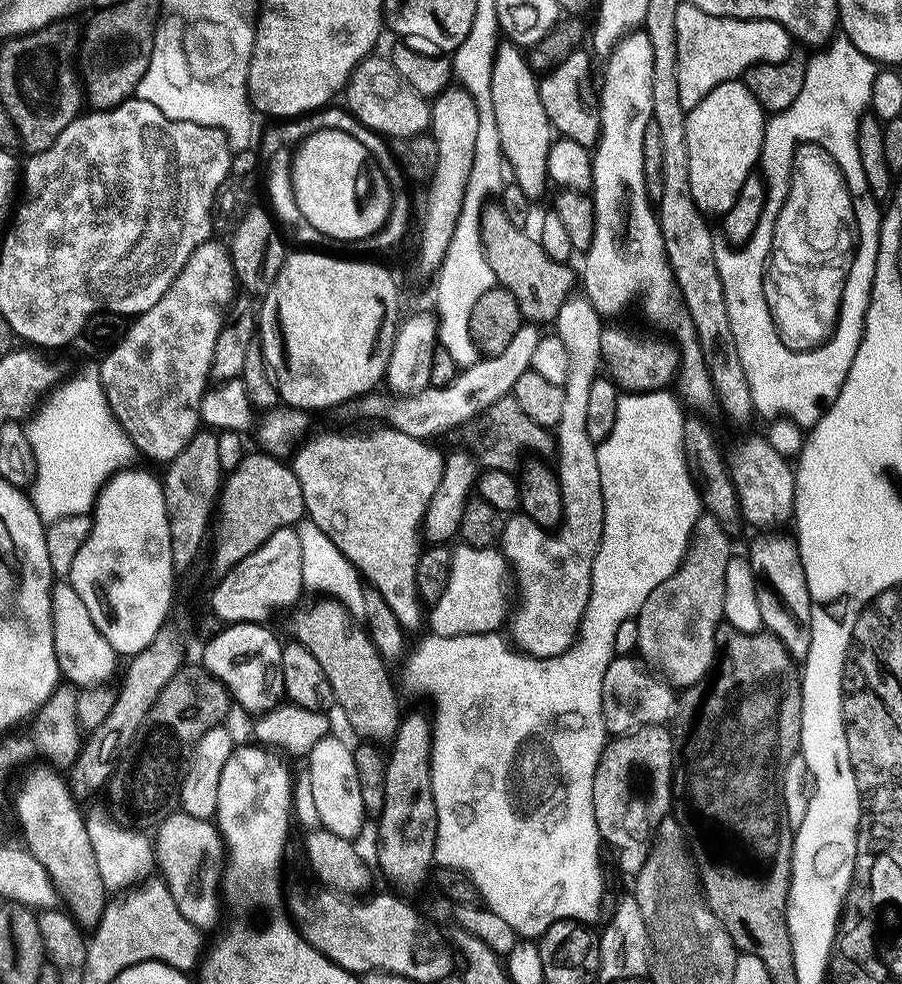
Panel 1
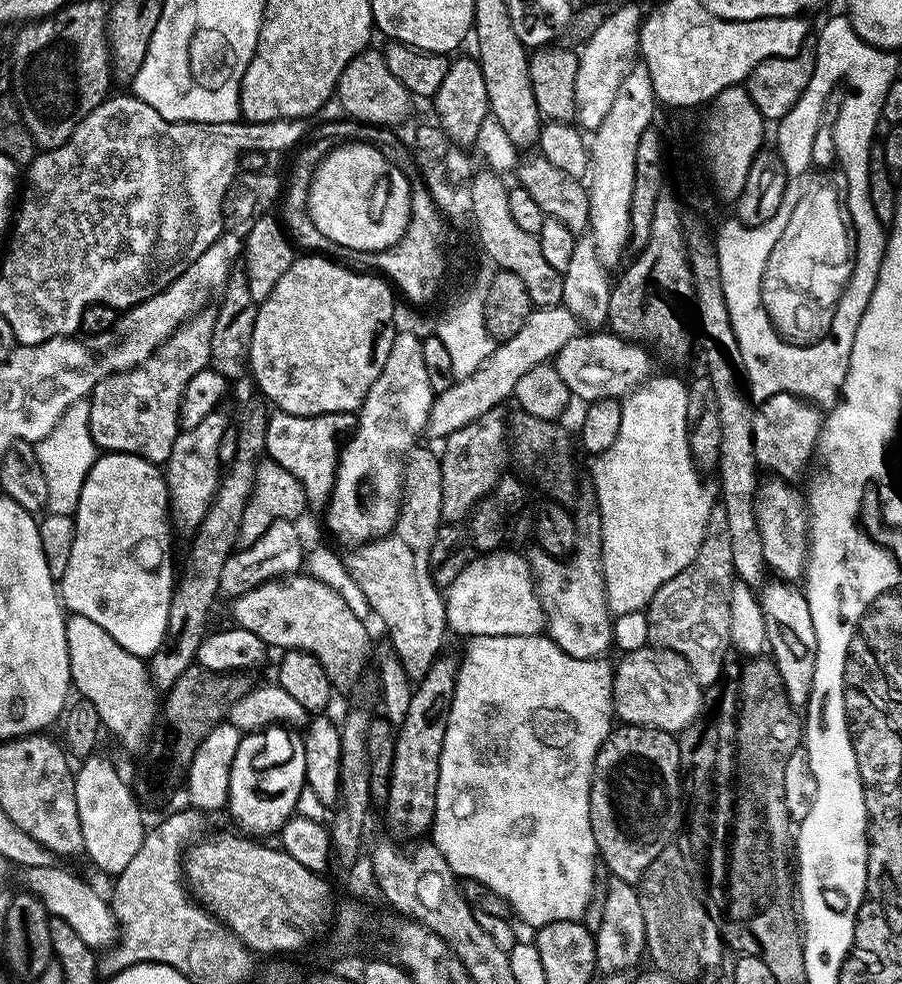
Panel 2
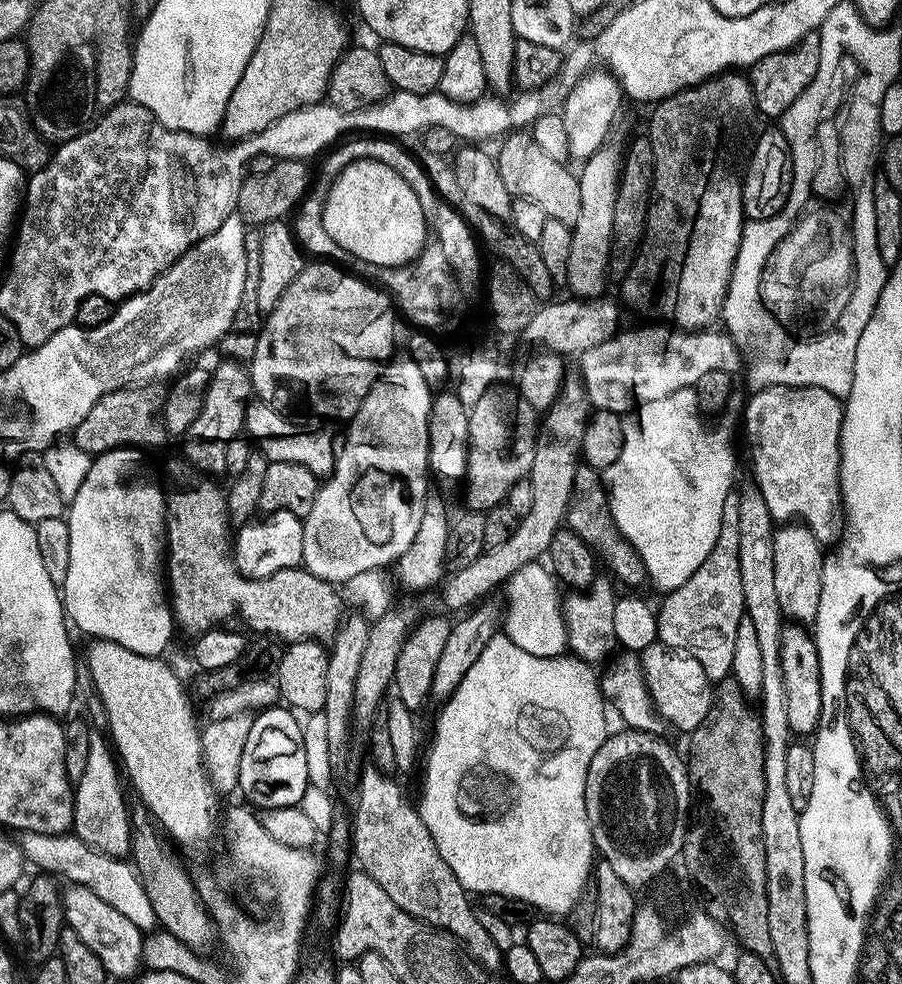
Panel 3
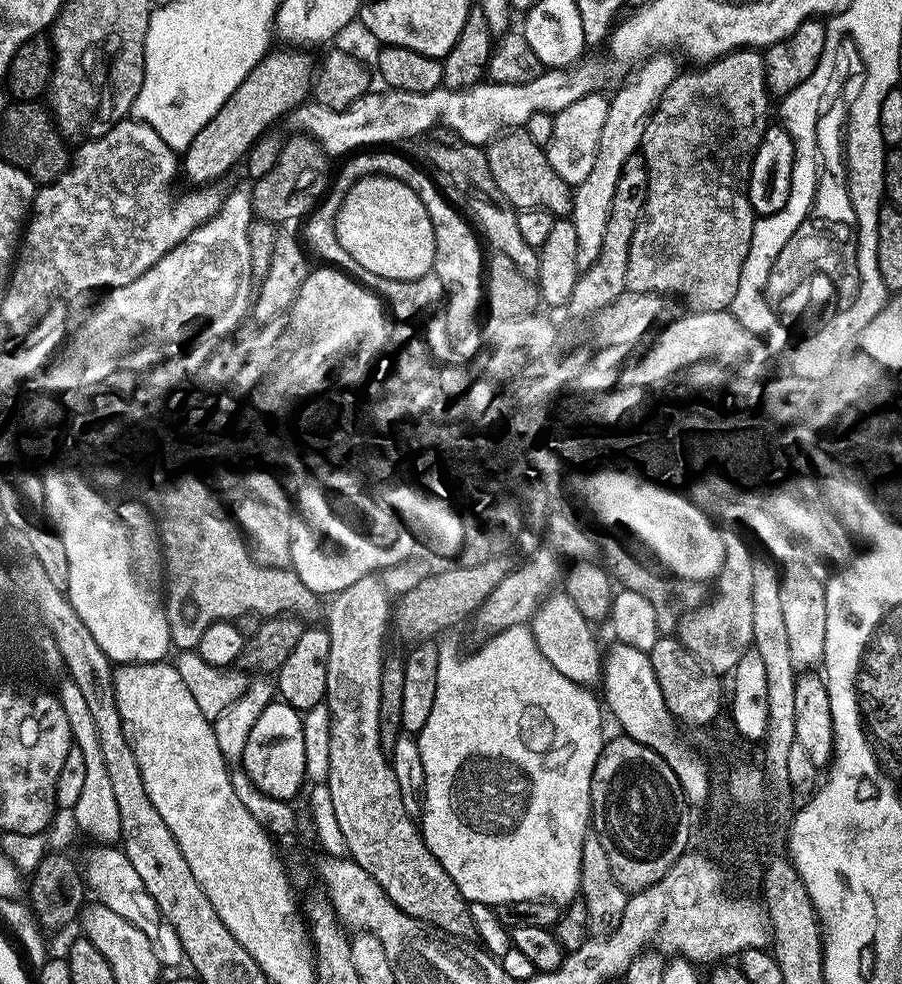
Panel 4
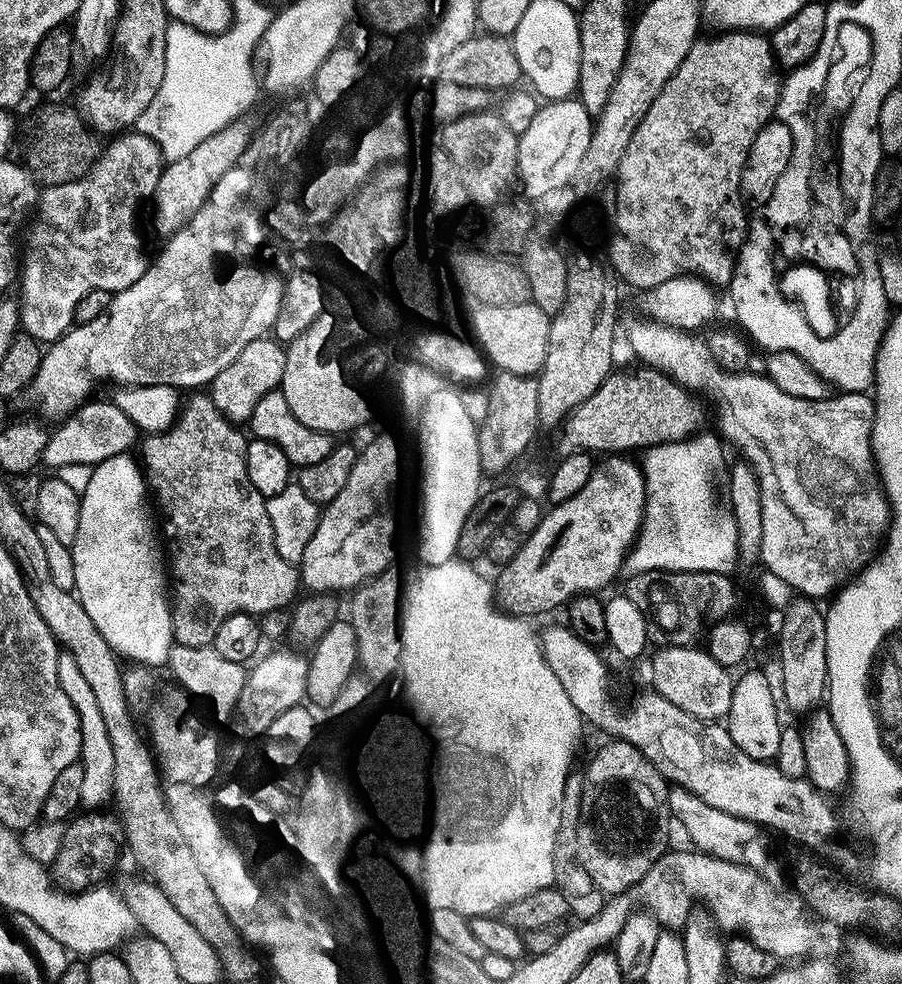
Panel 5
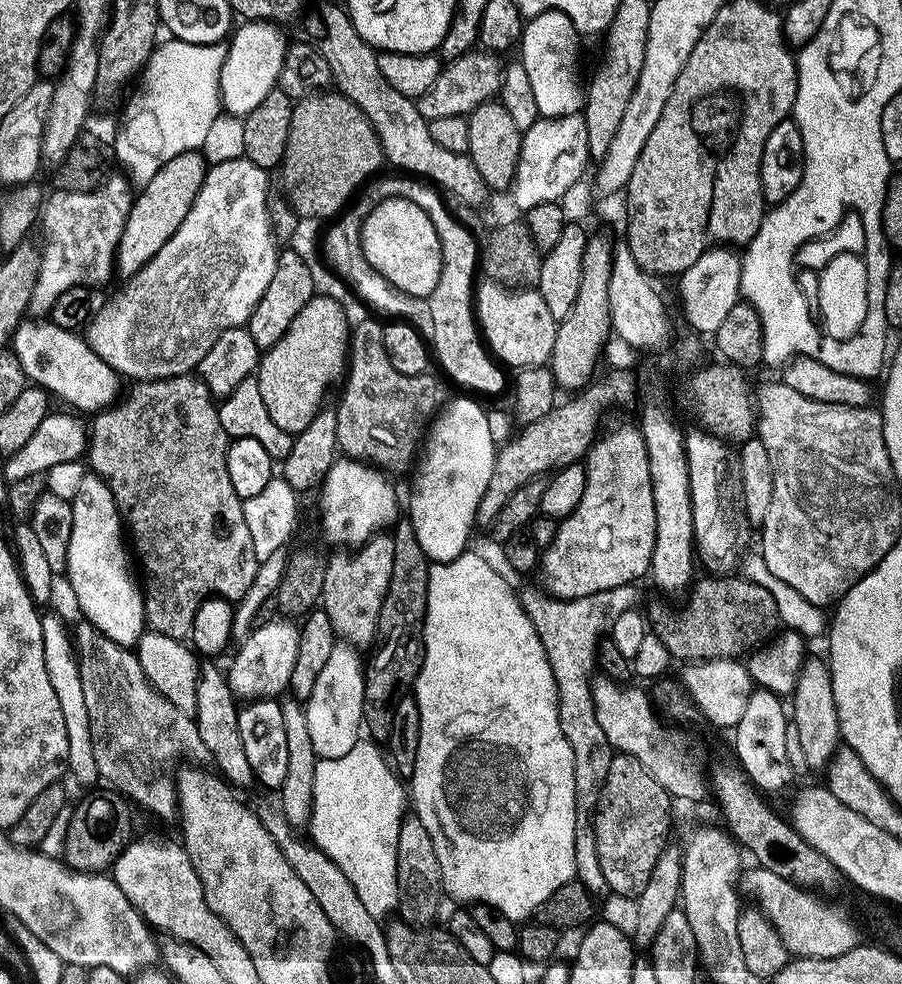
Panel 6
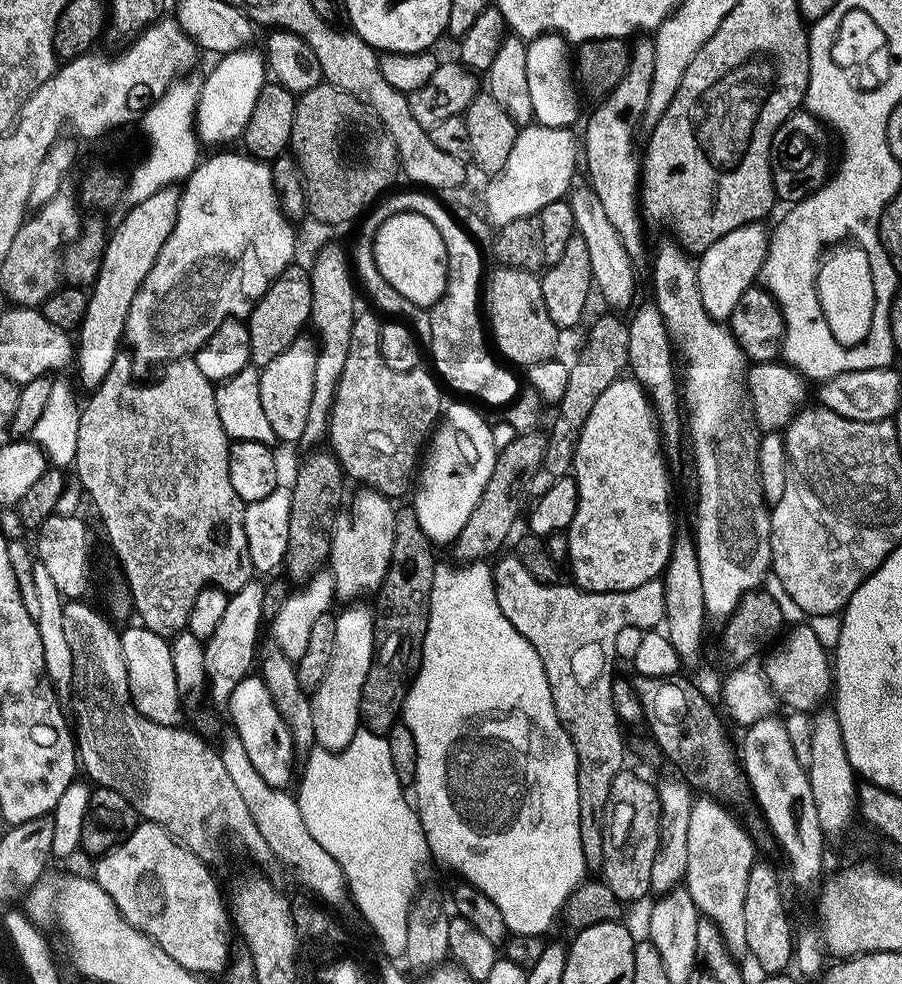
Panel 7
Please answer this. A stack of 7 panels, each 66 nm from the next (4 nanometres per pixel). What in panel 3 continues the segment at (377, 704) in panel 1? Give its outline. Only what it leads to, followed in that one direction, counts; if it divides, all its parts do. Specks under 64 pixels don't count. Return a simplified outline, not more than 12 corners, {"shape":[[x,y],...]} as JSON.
{"shape":[[227,493],[167,497],[168,584],[196,640],[240,618],[285,644],[333,643],[335,585],[303,567],[242,576]]}

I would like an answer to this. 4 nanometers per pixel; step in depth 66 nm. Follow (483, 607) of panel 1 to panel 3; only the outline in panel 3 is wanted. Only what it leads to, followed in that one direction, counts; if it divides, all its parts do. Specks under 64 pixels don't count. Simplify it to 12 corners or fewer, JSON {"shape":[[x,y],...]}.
{"shape":[[543,563],[506,583],[507,639],[538,658],[569,651],[562,590]]}

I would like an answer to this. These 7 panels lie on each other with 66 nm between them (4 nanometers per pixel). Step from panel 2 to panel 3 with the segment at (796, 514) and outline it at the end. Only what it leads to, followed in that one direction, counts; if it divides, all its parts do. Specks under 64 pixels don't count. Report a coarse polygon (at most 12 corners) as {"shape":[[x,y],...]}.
{"shape":[[802,522],[774,536],[783,615],[815,625],[823,545]]}

